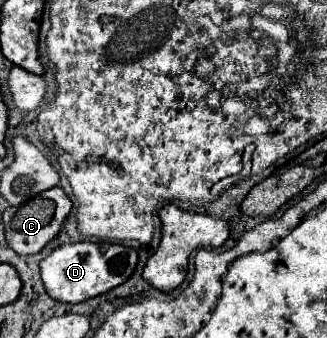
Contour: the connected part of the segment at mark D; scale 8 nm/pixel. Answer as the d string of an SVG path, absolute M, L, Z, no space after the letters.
M70 243L52 249L40 261L40 277L44 281L46 293L54 301L62 303L82 303L90 297L106 293L118 285L122 285L138 263L138 253L132 247L114 245L114 243Z

